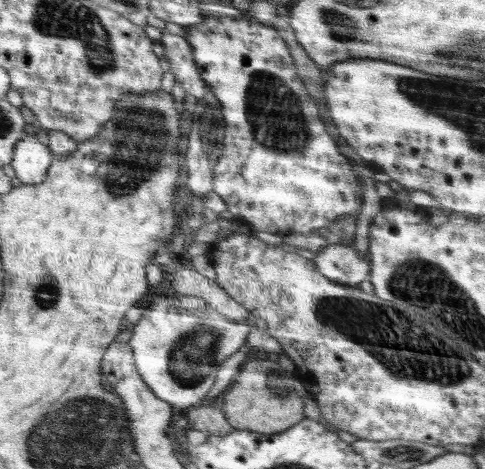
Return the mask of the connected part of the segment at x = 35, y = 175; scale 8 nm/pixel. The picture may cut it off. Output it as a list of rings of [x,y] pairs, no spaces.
[[[30,131],[22,140],[18,140],[10,166],[14,169],[15,177],[22,182],[23,186],[35,185],[46,179],[54,158],[48,145],[40,143]]]

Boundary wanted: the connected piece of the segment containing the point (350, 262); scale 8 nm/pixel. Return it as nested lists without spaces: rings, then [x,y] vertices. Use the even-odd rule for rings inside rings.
[[[354,242],[348,245],[328,244],[313,259],[318,271],[338,284],[358,286],[368,276],[369,260],[362,259]]]

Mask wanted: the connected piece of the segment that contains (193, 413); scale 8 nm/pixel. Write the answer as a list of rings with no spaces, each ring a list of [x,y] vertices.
[[[219,403],[195,405],[184,410],[184,414],[188,418],[190,428],[200,430],[207,435],[224,436],[235,429],[228,423]]]

